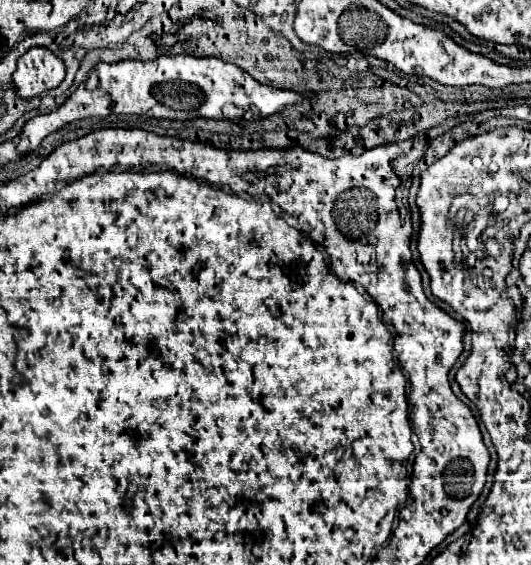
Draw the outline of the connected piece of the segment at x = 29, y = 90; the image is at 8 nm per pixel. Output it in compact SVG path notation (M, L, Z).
M33 47L17 61L13 85L19 97L33 99L43 91L55 89L65 77L63 61L45 47Z

